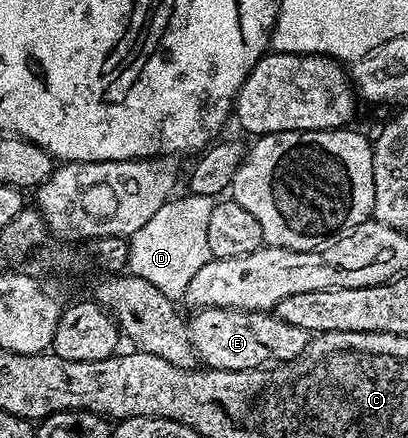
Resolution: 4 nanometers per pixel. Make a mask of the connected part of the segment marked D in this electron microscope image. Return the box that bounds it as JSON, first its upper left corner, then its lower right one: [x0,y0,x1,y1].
[126,193,215,299]

